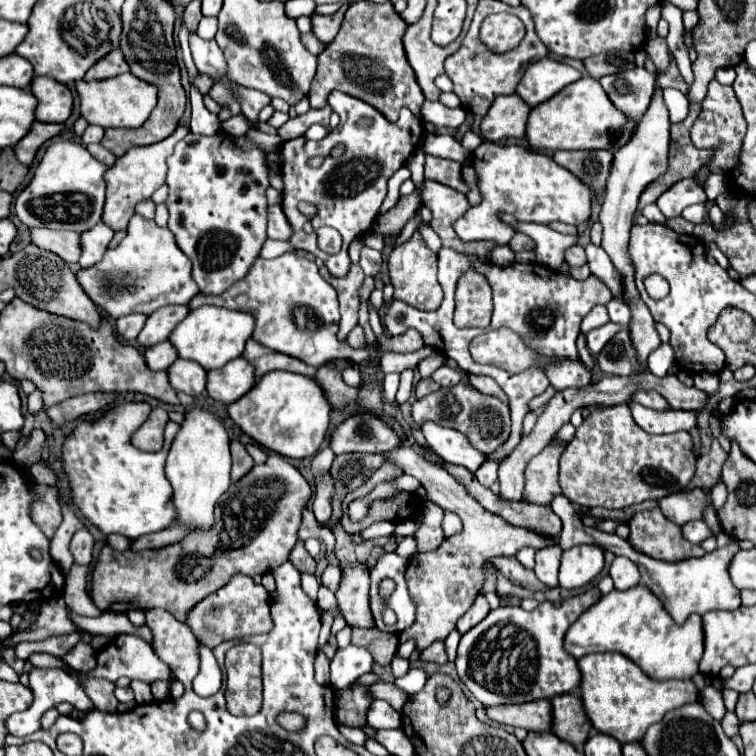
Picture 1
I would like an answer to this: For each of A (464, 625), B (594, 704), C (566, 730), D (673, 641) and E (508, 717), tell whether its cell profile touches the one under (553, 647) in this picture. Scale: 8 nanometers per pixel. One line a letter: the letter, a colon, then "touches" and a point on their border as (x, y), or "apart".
A: touches (477, 624)
B: touches (580, 674)
C: touches (564, 693)
D: touches (572, 624)
E: touches (518, 703)

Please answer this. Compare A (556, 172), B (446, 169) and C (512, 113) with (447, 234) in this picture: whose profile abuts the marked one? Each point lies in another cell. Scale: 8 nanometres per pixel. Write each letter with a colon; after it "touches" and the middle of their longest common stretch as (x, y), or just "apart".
A: touches (467, 241)
B: touches (445, 184)
C: apart

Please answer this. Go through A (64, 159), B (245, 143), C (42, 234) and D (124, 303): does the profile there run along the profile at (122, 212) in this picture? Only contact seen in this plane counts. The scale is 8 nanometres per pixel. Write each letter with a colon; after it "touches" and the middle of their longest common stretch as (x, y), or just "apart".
A: touches (105, 193)
B: touches (170, 155)
C: apart
D: touches (130, 221)

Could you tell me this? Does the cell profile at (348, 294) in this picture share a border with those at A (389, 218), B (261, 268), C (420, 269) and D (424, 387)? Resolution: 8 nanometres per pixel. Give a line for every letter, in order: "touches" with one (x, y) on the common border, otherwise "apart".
A: apart
B: touches (338, 302)
C: apart
D: apart

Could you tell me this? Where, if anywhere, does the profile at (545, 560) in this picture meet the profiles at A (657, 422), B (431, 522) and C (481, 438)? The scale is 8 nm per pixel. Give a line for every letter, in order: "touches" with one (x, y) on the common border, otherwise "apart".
A: apart
B: apart
C: apart

